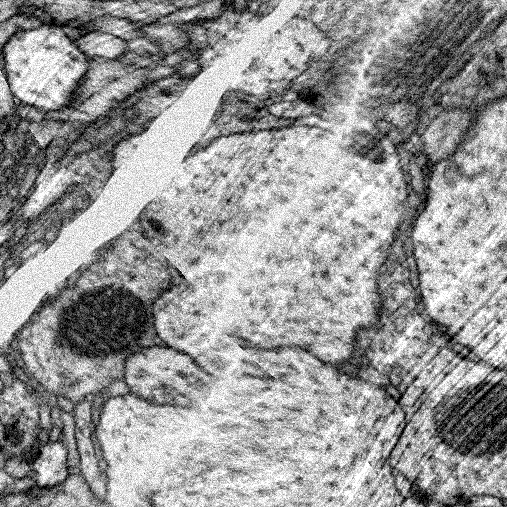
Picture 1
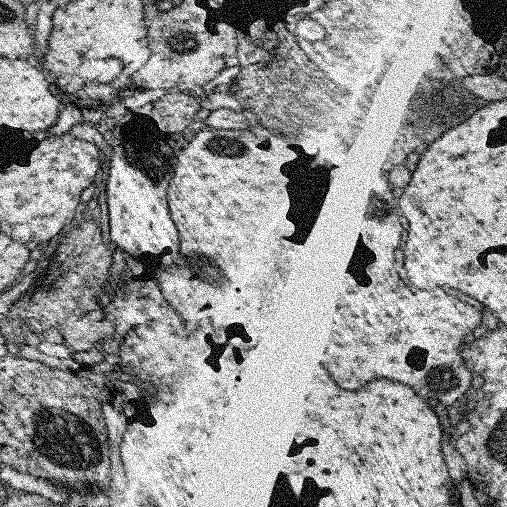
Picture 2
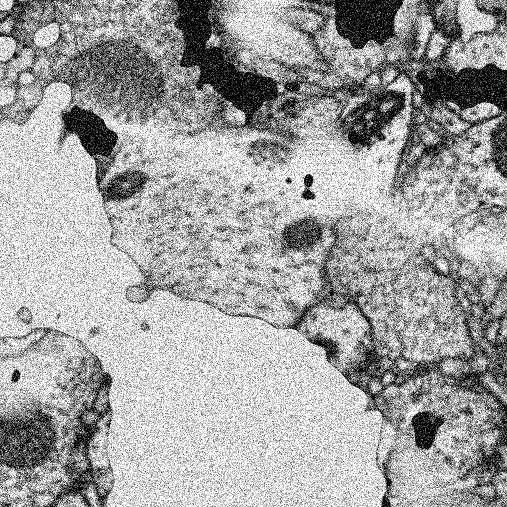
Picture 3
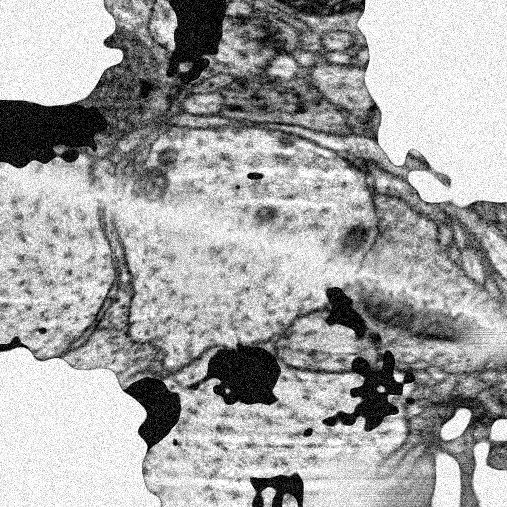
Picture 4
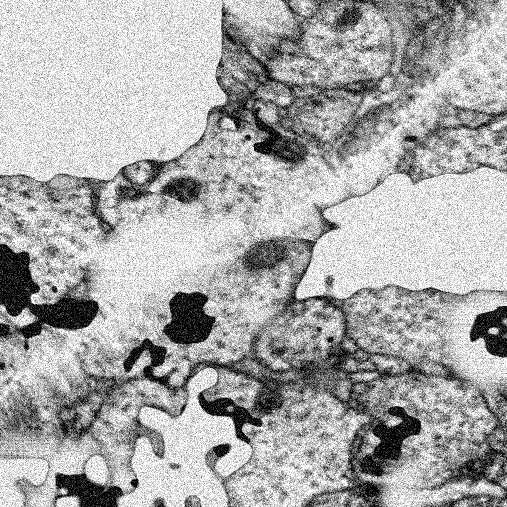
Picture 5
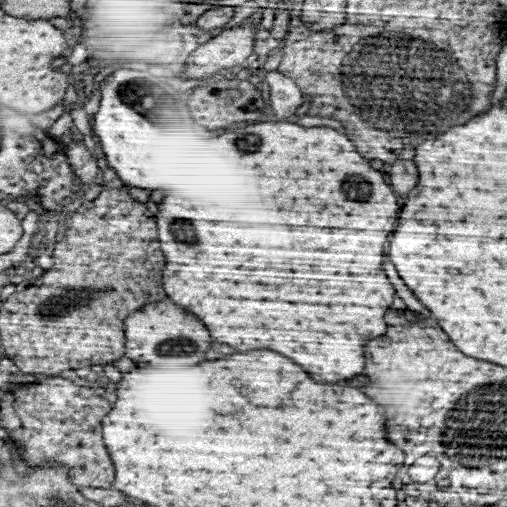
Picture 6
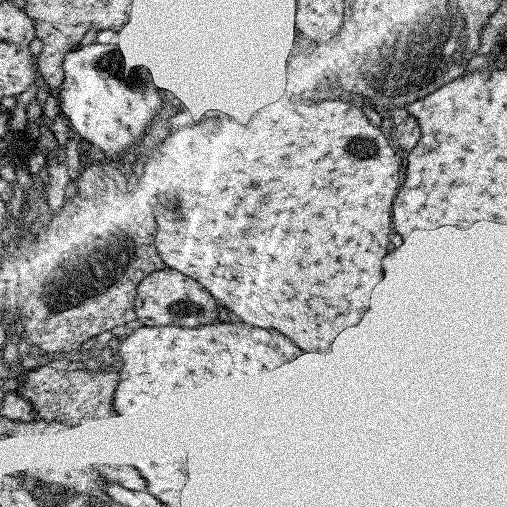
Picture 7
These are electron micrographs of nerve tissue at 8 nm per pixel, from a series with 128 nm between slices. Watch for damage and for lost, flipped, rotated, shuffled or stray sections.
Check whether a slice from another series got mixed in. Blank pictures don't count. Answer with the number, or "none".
none

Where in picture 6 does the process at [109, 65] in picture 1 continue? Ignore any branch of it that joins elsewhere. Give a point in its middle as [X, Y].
[224, 50]

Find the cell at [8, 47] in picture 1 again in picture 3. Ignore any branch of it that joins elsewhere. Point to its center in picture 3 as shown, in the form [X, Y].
[365, 151]

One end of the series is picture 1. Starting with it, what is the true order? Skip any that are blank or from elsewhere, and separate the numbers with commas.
1, 4, 7, 6, 3, 5, 2

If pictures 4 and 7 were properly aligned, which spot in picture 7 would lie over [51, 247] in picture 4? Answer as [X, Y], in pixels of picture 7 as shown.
[462, 190]

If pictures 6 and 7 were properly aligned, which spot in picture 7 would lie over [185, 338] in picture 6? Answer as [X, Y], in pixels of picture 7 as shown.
[196, 301]

